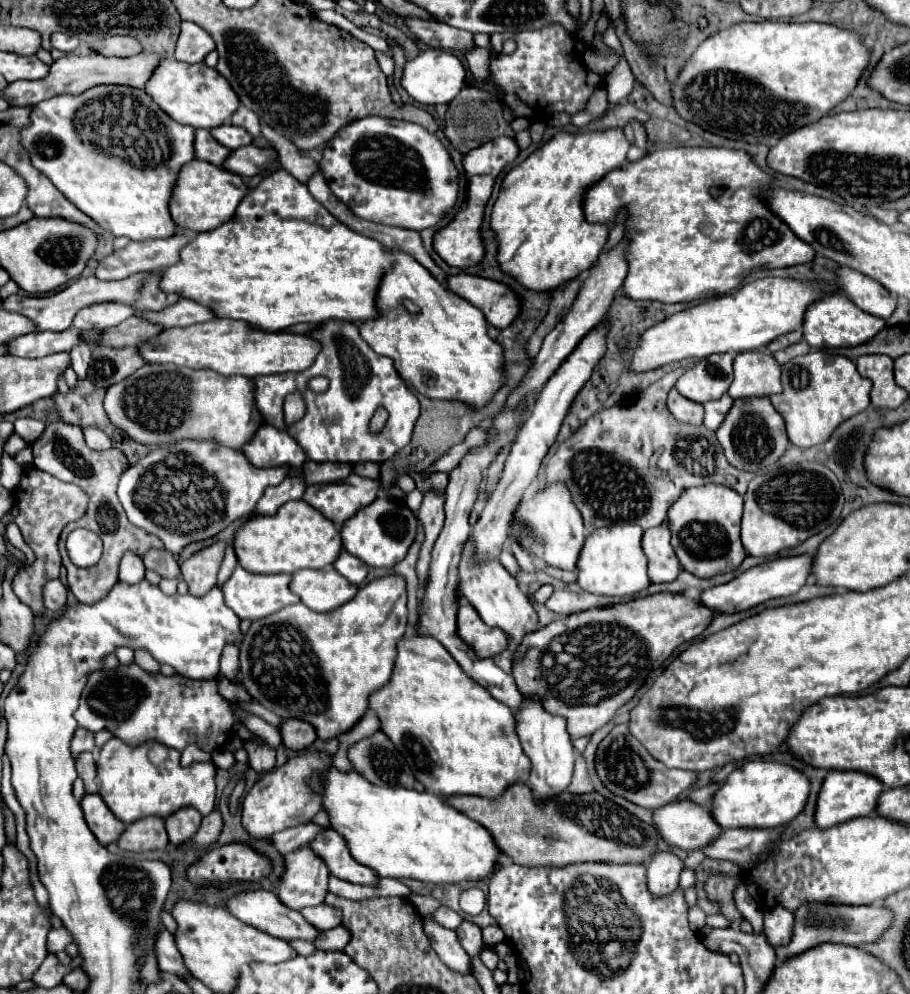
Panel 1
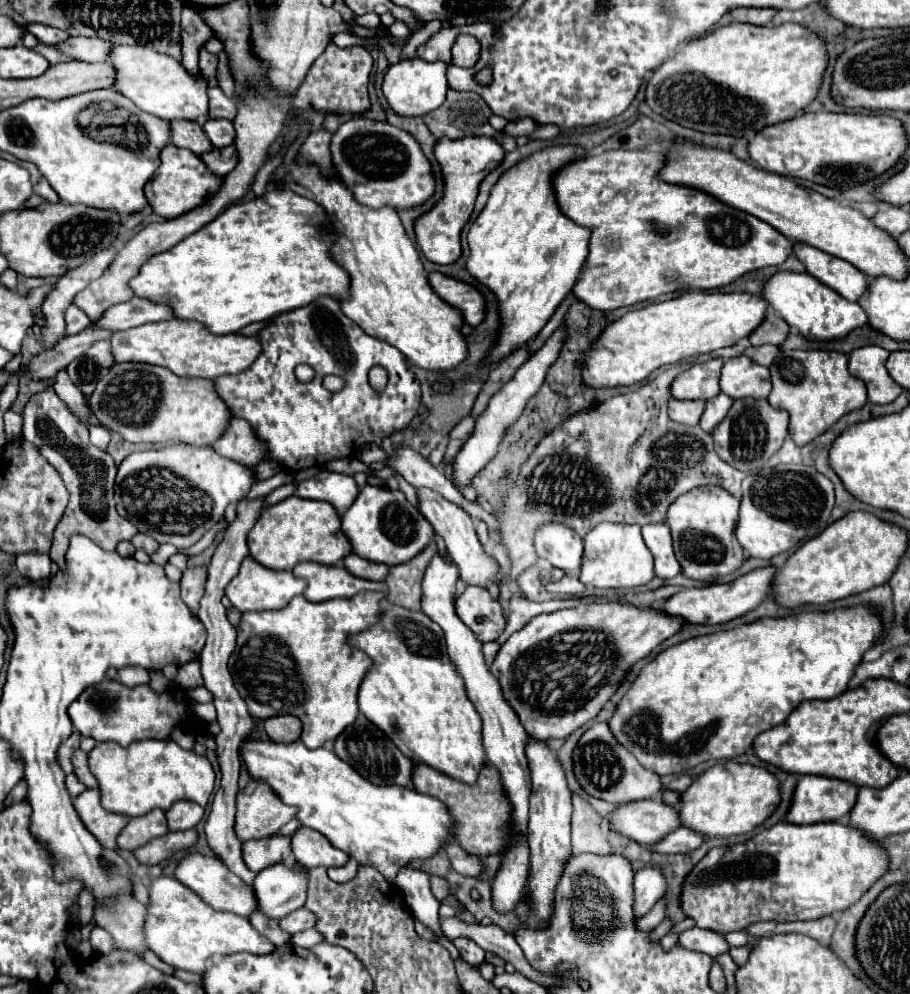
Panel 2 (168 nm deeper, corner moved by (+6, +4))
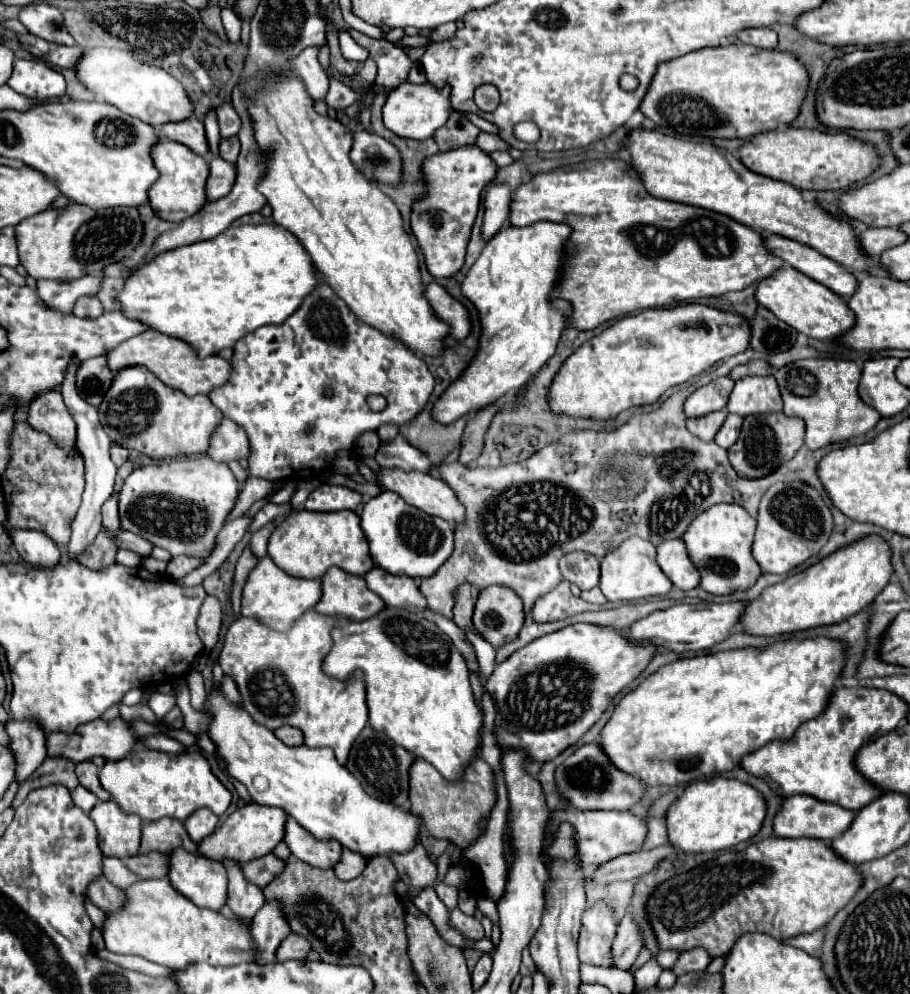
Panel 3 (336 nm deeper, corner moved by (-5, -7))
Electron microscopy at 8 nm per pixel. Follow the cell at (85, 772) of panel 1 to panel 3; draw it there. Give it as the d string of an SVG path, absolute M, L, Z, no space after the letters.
M81 761L77 765L77 777L79 777L79 783L89 789L91 793L95 793L101 801L109 801L109 793L101 787L99 783L99 769L93 765L93 761Z

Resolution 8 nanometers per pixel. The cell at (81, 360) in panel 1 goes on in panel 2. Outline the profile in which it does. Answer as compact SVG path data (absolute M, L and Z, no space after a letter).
M70 306L70 310L66 310L66 328L68 328L68 334L74 336L78 332L82 332L86 326L90 324L86 312L82 312L78 306Z

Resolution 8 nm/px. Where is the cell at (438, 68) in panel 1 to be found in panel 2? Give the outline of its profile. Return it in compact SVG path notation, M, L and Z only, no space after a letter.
M420 58L412 60L402 60L394 66L384 76L382 82L382 94L388 100L390 108L398 116L424 116L432 110L436 110L444 100L448 92L448 82L446 82L446 64L444 62L426 62Z

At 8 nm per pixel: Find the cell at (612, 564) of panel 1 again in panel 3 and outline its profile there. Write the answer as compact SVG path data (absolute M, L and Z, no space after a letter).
M629 537L629 541L623 541L613 553L607 553L601 559L599 587L609 601L635 601L653 595L665 595L673 585L655 561L655 545L641 537Z

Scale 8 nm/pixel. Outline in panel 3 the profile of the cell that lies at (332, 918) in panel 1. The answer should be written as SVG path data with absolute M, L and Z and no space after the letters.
M289 933L277 949L277 961L305 959L309 951L311 951L311 945L309 945L309 941L305 941L305 937L301 937L297 933Z

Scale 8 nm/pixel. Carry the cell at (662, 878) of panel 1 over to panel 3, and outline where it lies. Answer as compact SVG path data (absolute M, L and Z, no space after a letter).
M625 913L613 941L613 959L619 969L629 969L643 947L643 933L631 913Z

